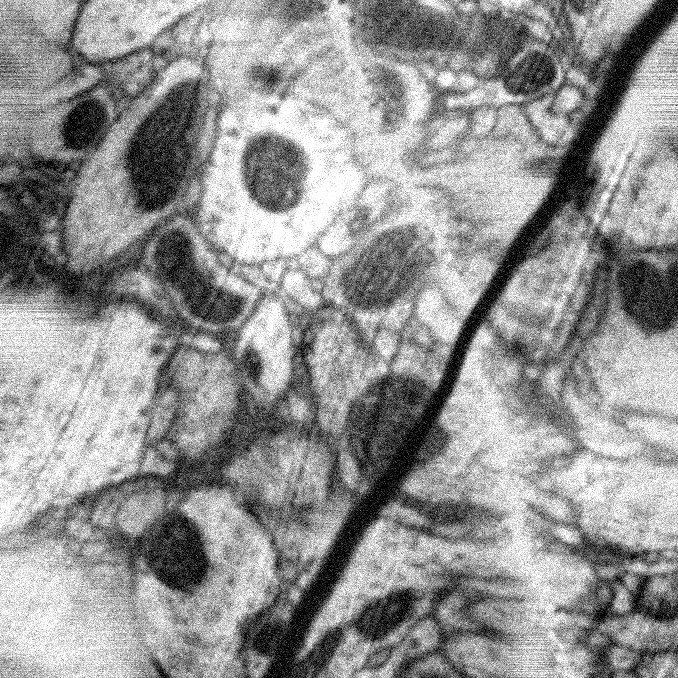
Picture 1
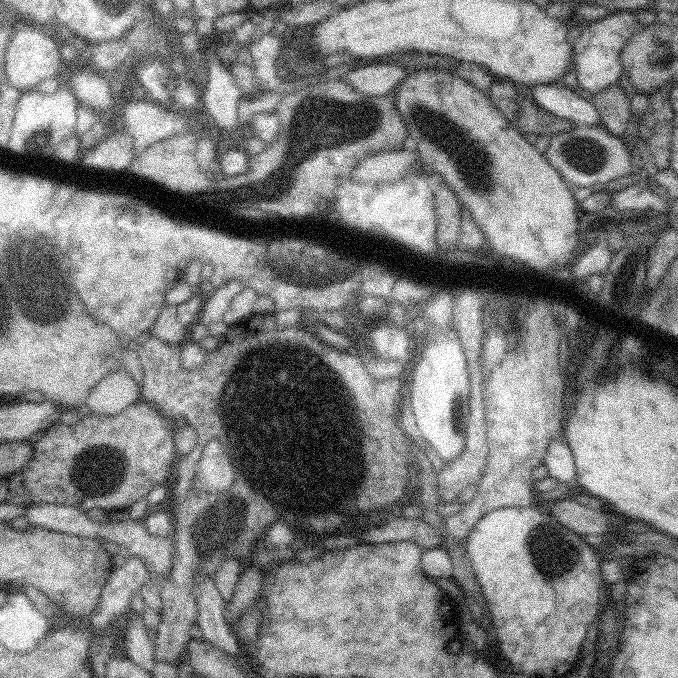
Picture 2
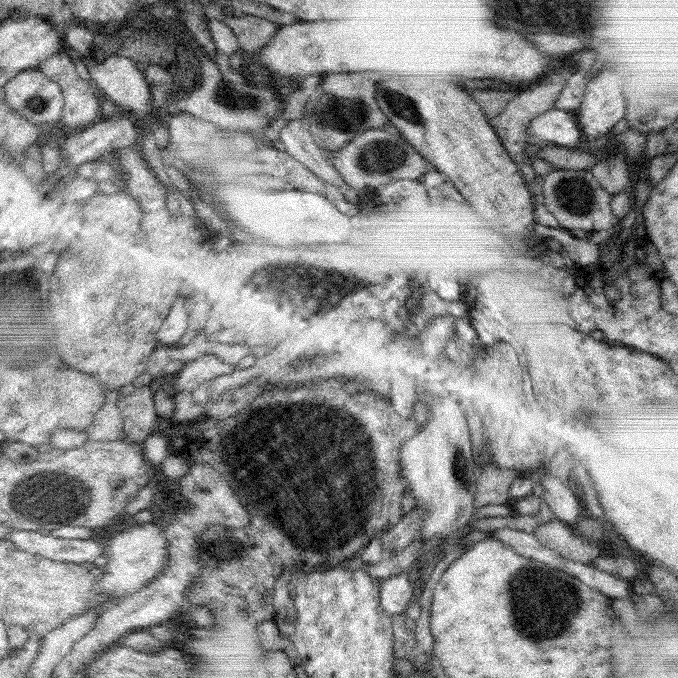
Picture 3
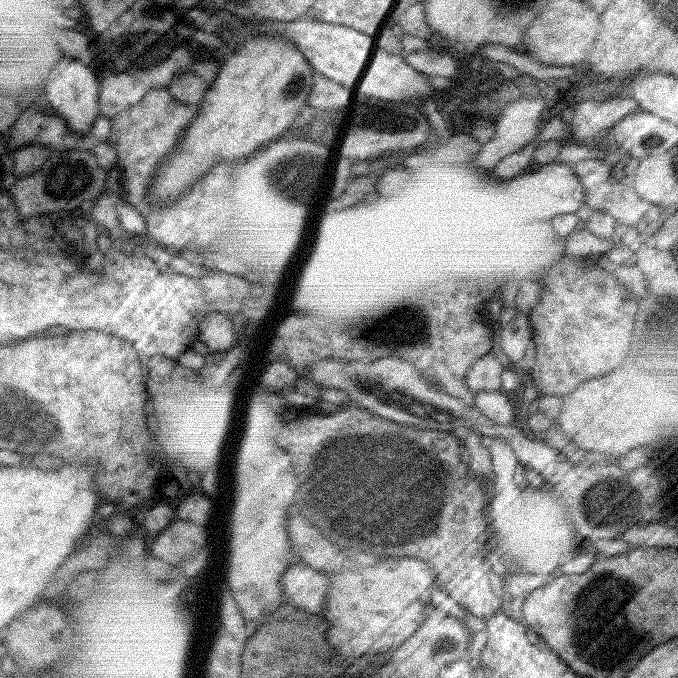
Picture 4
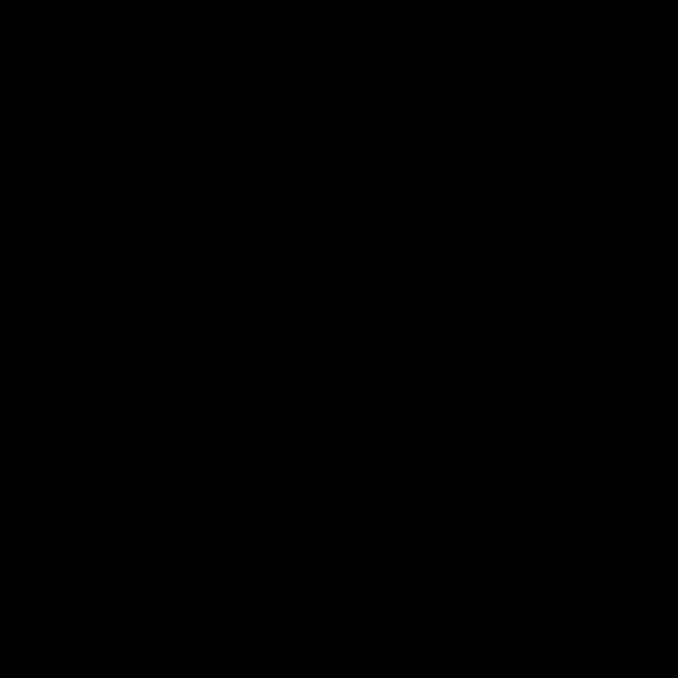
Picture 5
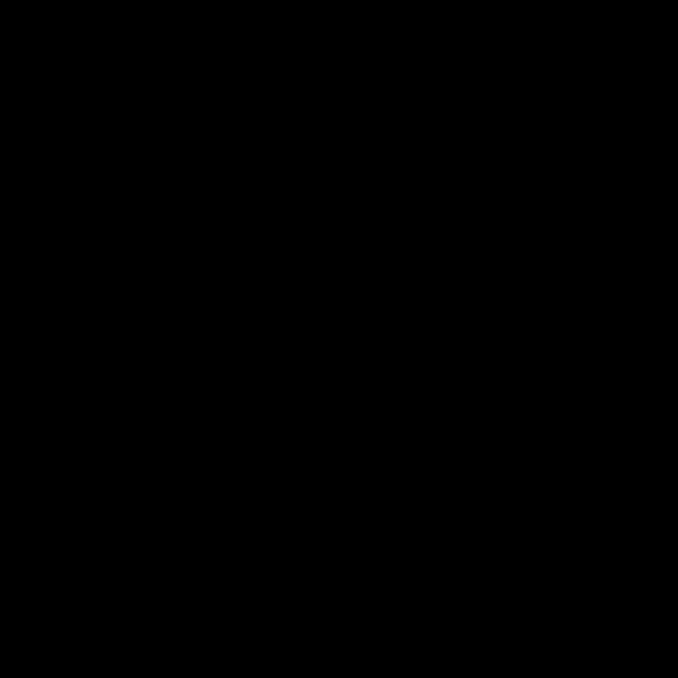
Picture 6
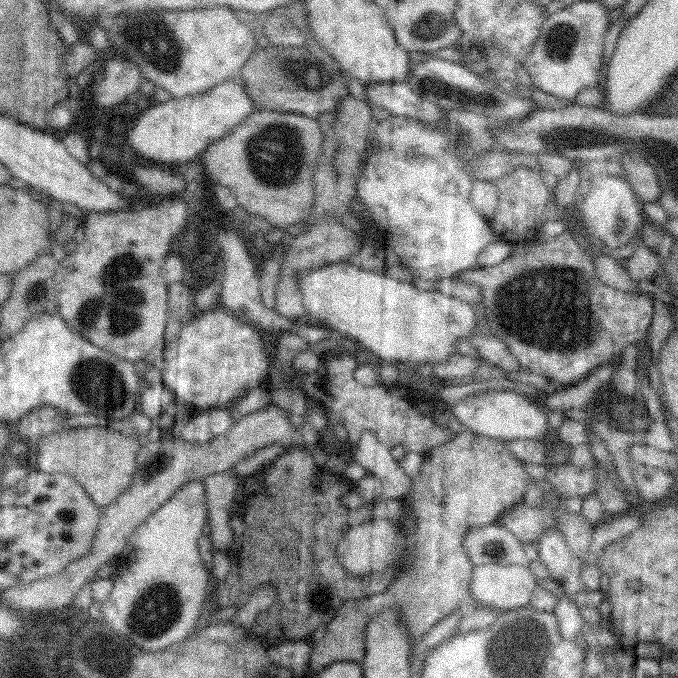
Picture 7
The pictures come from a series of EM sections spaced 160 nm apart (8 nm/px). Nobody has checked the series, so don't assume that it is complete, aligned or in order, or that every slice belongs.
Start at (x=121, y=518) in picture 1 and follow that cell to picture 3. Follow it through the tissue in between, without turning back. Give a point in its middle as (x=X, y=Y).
(x=558, y=536)

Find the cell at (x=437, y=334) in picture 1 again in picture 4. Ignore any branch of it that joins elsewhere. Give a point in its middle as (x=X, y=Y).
(x=493, y=406)

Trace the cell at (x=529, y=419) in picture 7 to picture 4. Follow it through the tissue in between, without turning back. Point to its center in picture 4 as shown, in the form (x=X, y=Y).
(x=215, y=333)

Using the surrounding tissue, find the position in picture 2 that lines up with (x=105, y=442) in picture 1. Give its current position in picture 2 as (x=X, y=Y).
(x=601, y=455)

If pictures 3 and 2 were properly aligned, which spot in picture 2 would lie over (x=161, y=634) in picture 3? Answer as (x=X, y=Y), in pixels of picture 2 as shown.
(x=158, y=638)

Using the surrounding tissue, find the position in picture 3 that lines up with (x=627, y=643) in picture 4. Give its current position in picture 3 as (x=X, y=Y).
(x=15, y=626)

